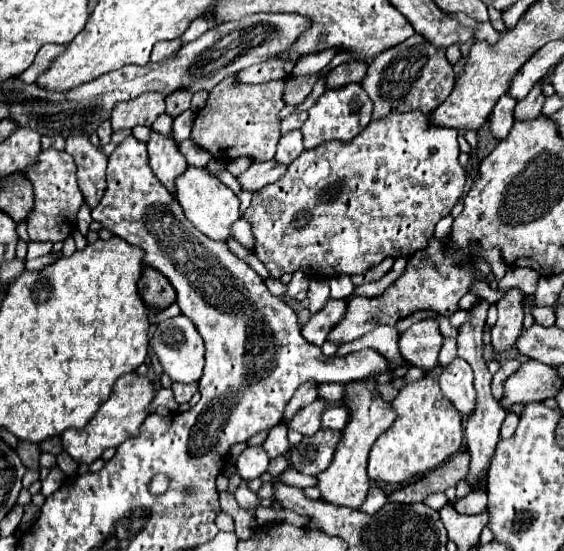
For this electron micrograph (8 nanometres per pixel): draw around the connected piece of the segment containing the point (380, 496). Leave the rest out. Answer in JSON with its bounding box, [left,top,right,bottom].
[359,481,387,515]

